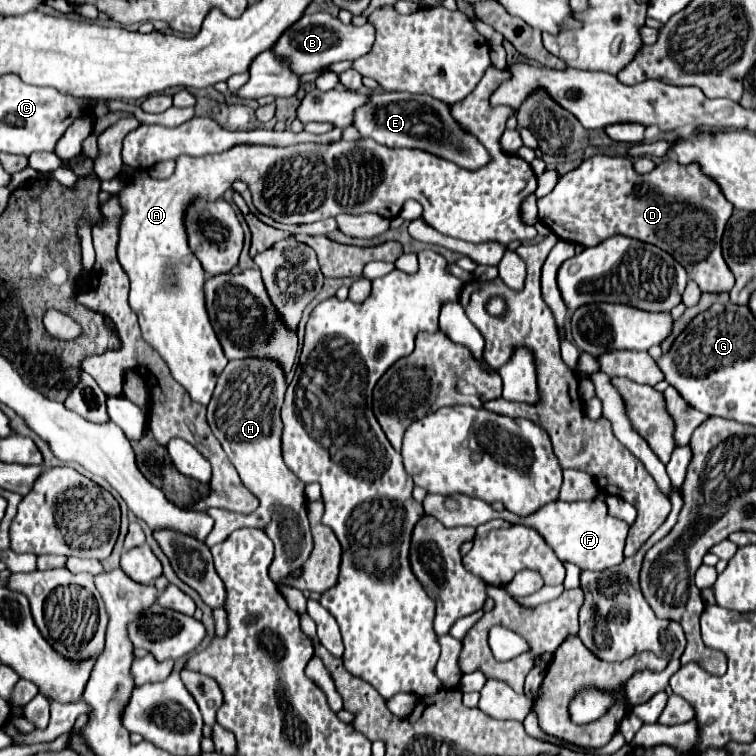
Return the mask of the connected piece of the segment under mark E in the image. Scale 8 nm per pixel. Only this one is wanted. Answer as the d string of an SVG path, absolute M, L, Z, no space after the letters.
M383 92L373 94L369 104L357 110L355 114L355 128L363 138L371 138L379 144L389 148L415 148L429 152L433 156L441 156L443 160L455 162L461 168L477 170L489 164L491 156L487 148L475 138L459 128L457 120L451 116L449 104L423 94L409 94L409 92Z

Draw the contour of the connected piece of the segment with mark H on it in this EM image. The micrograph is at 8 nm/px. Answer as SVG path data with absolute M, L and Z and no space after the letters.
M233 360L217 378L213 398L207 406L207 422L213 434L217 436L235 470L239 472L243 486L257 496L259 508L247 516L233 514L222 508L209 508L207 512L215 520L215 528L205 538L205 544L209 548L213 544L219 544L237 528L251 527L263 530L275 544L275 558L269 568L271 578L279 578L281 574L293 572L309 558L313 550L303 492L305 484L297 480L297 476L293 476L293 472L285 466L281 456L283 424L279 410L283 406L285 388L285 372L281 372L281 366L273 364L273 360Z

